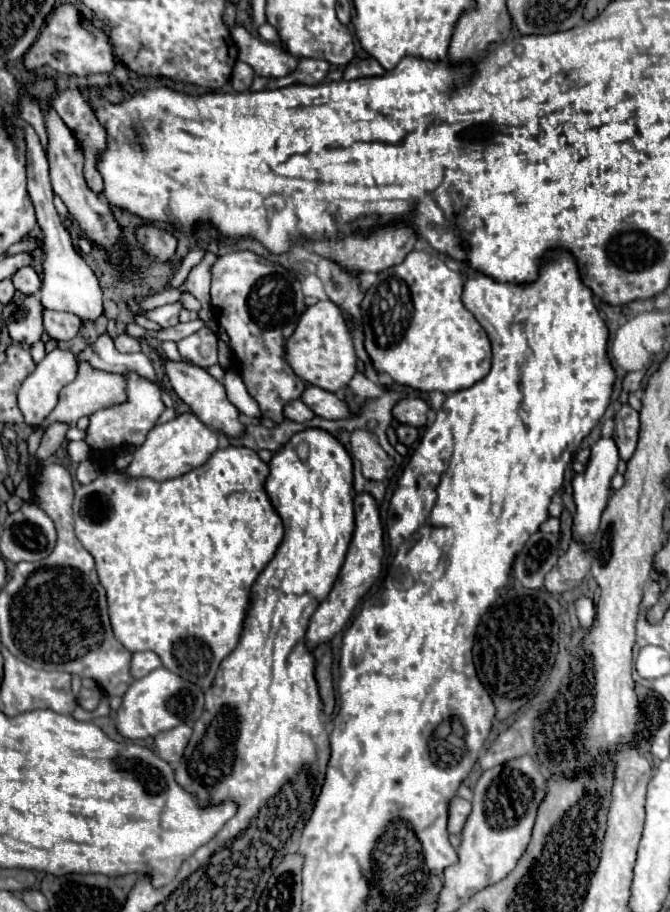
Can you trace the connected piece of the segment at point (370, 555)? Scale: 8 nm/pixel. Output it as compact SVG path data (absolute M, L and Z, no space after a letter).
M360 493L354 497L354 515L356 515L356 529L354 529L354 537L352 537L348 553L346 553L346 561L340 569L338 581L334 583L330 595L314 611L308 631L306 631L306 647L310 647L310 649L314 649L320 643L330 641L336 633L340 633L346 628L356 603L359 603L364 597L364 593L369 591L372 583L382 573L385 530L372 495Z

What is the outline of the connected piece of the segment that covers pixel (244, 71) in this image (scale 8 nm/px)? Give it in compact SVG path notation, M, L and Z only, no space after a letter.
M238 61L238 63L234 65L234 73L232 73L230 83L232 83L232 87L234 87L236 91L246 91L246 89L250 87L250 83L252 83L252 77L254 77L254 71L250 69L250 65Z

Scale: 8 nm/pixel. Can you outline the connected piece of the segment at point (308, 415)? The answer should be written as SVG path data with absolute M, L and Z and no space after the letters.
M290 401L290 405L286 405L286 409L284 409L284 417L290 419L290 421L302 423L302 421L312 419L314 413L302 401Z

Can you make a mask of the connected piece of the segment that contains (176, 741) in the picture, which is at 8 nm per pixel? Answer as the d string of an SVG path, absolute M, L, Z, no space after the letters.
M178 725L178 727L170 729L170 731L158 733L158 735L154 737L154 747L156 747L158 755L160 755L164 761L172 763L172 761L178 761L178 759L182 757L184 747L186 747L190 735L192 735L190 725Z

